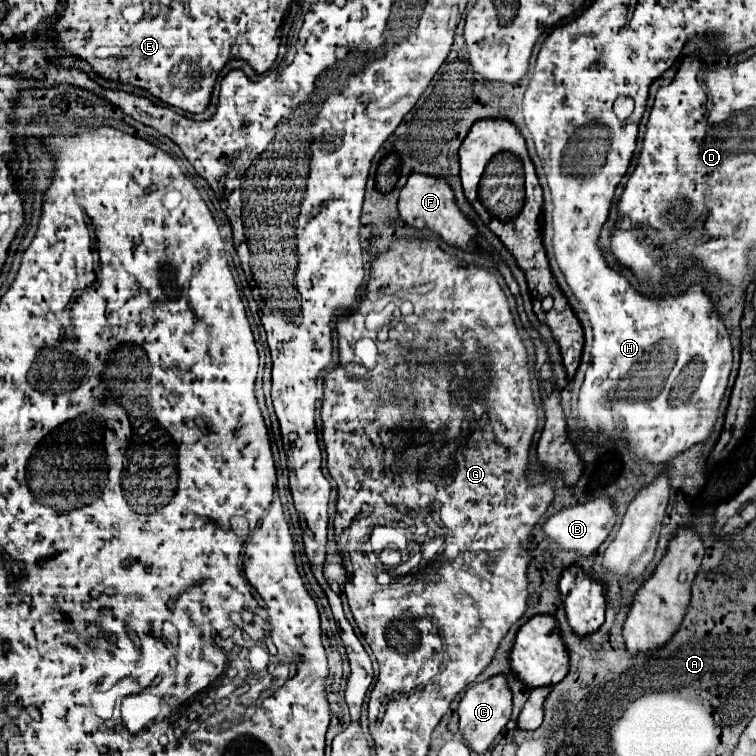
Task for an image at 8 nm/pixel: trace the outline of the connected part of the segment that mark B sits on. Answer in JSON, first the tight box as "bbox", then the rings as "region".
{"bbox":[544,498,616,558],"region":[[[598,498],[598,500],[590,500],[582,506],[574,506],[574,508],[564,508],[560,512],[556,512],[546,524],[544,524],[544,534],[546,538],[558,546],[560,550],[572,550],[584,558],[592,556],[598,546],[608,538],[612,526],[616,522],[616,514],[612,510],[612,504],[606,498]]]}

